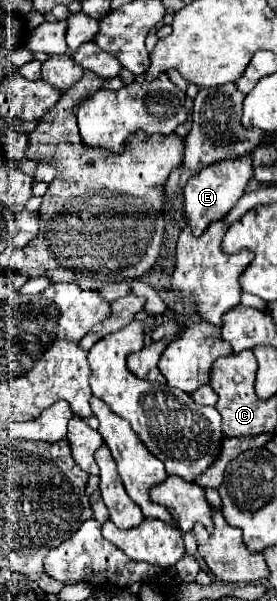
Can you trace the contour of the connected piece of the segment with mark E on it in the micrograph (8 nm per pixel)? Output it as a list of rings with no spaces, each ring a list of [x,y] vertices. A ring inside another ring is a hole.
[[[247,154],[235,160],[219,160],[187,180],[187,186],[183,190],[183,214],[193,236],[201,236],[211,222],[221,220],[235,206],[235,202],[243,196],[243,190],[251,176],[253,176],[253,166]]]

